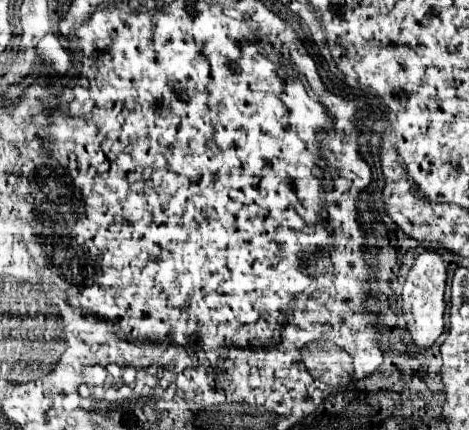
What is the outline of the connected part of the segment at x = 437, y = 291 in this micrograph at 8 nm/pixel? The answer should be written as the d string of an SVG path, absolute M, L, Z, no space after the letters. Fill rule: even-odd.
M424 250L414 266L408 272L408 278L404 282L404 290L402 290L402 314L406 320L406 326L410 330L412 340L422 346L428 348L432 346L432 342L442 334L444 328L444 286L446 286L446 262L442 260L438 250Z

